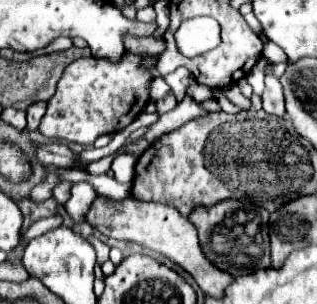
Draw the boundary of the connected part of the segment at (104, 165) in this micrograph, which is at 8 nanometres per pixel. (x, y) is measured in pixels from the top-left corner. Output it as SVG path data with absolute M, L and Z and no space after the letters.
M113 153L98 161L91 162L86 166L85 170L92 175L106 174L110 170L111 164L115 157L116 154Z

